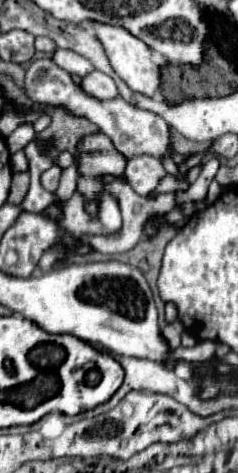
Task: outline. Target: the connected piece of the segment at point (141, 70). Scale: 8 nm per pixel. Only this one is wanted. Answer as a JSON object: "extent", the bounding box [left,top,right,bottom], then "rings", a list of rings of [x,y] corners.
{"extent":[91,22,161,98],"rings":[[[93,22],[91,24],[99,36],[99,40],[103,42],[105,46],[105,52],[111,60],[111,66],[113,70],[117,72],[117,76],[133,90],[133,92],[139,92],[143,96],[149,96],[153,98],[153,94],[161,88],[161,68],[151,60],[151,50],[147,48],[145,42],[141,42],[139,38],[131,36],[125,28],[121,26],[109,26],[109,24],[97,24]]]}

